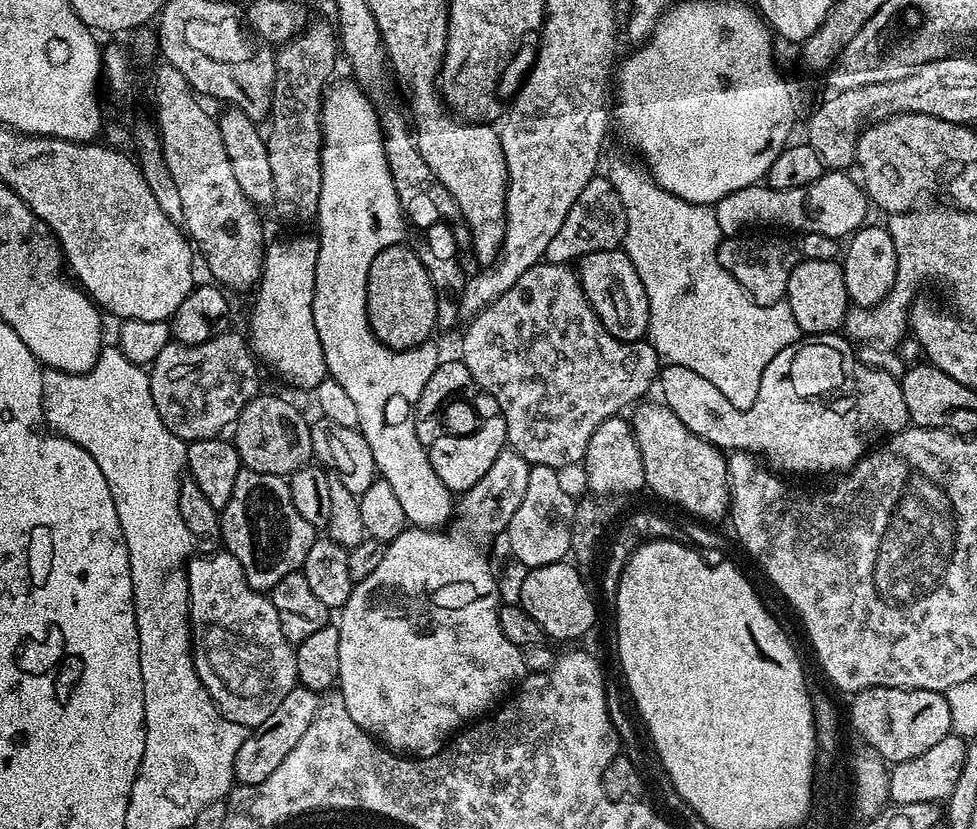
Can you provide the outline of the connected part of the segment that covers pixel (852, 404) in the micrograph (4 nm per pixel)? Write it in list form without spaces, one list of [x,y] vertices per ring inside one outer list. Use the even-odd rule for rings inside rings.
[[[816,338],[808,342],[812,344],[801,343],[795,351],[787,348],[774,354],[762,374],[758,398],[749,408],[730,406],[718,386],[677,364],[661,367],[658,389],[682,426],[718,449],[759,454],[784,474],[844,474],[873,445],[910,424],[899,379],[857,359],[853,345],[844,340],[823,344],[823,339]]]

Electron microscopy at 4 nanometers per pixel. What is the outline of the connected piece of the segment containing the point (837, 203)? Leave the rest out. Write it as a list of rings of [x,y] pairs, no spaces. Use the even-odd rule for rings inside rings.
[[[828,170],[810,186],[802,186],[794,190],[774,190],[763,183],[751,184],[742,190],[736,190],[734,194],[726,194],[715,204],[718,226],[724,236],[735,236],[745,231],[744,224],[777,224],[780,228],[793,228],[796,232],[813,232],[816,236],[829,236],[836,240],[839,236],[851,237],[859,231],[869,219],[868,208],[870,201],[865,190],[857,181],[848,177],[849,173],[844,170]]]

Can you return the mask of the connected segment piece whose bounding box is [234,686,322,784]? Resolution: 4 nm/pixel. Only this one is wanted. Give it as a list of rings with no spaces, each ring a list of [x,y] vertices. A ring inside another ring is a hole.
[[[298,686],[290,690],[290,694],[282,698],[282,706],[278,706],[278,710],[274,710],[274,714],[266,718],[266,722],[262,722],[245,735],[242,750],[238,750],[234,760],[235,779],[242,784],[266,782],[266,778],[270,778],[270,774],[274,774],[274,770],[282,766],[286,754],[290,754],[290,750],[298,746],[302,734],[306,734],[310,722],[314,722],[321,703],[321,697],[306,687]]]

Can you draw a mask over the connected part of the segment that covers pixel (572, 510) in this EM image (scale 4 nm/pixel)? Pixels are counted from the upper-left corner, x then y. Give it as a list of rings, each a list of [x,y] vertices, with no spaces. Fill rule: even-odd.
[[[534,464],[530,467],[530,479],[526,481],[526,495],[523,496],[518,510],[514,510],[514,518],[510,518],[506,529],[508,536],[508,548],[516,555],[516,560],[524,564],[525,569],[537,568],[538,566],[550,566],[559,564],[571,553],[572,550],[572,523],[576,517],[577,501],[572,501],[570,493],[564,489],[560,481],[561,473],[550,466]]]

